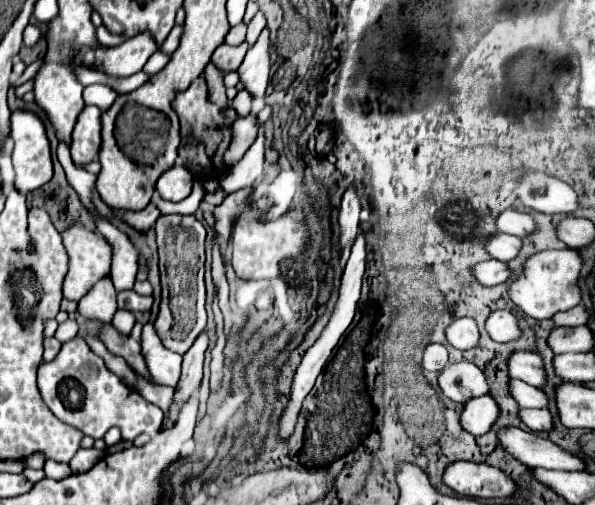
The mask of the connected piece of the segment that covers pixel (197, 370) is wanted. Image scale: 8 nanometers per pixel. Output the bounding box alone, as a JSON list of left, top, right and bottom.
[171,330,209,420]

